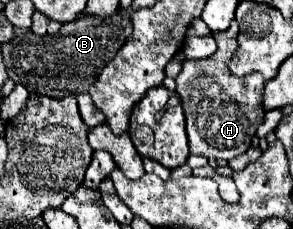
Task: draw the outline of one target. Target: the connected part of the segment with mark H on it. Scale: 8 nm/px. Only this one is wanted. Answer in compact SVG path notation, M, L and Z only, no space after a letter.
M231 22L229 30L213 32L217 38L217 52L203 60L185 60L183 70L175 78L177 94L187 118L187 136L191 154L205 158L231 160L249 150L257 126L263 122L265 110L261 106L265 78L239 78L229 72L229 62L237 50L237 22Z

